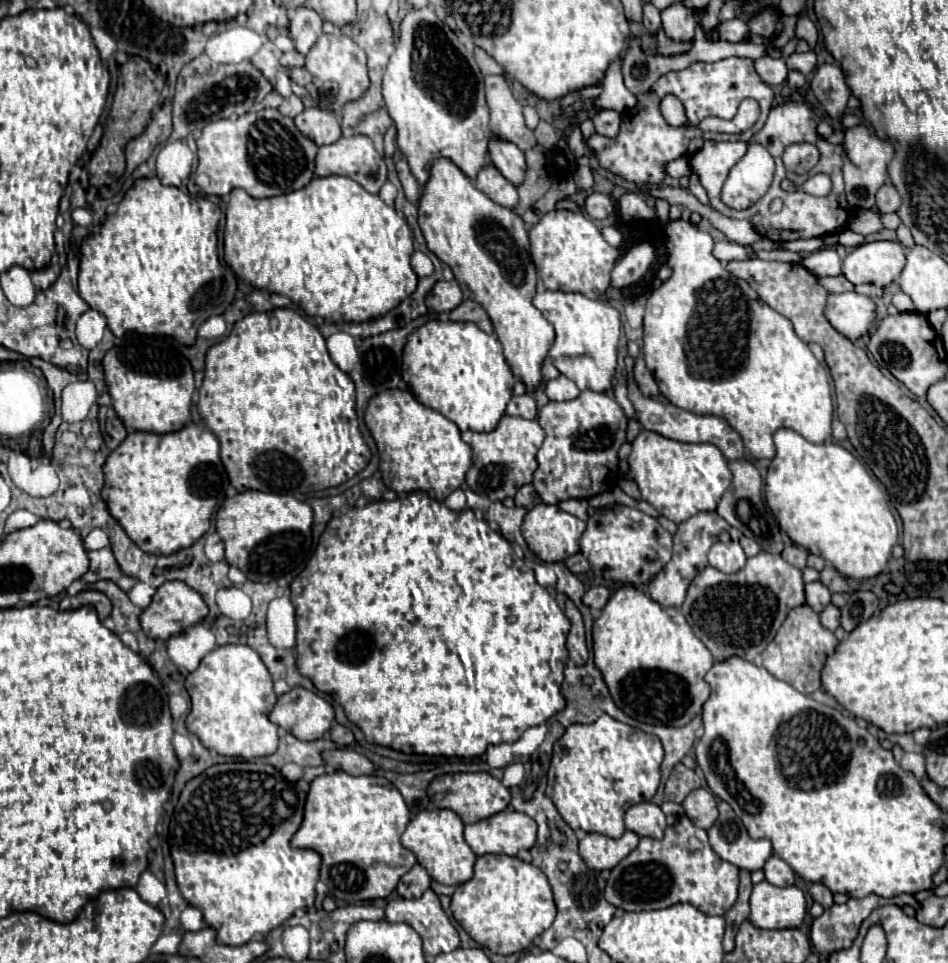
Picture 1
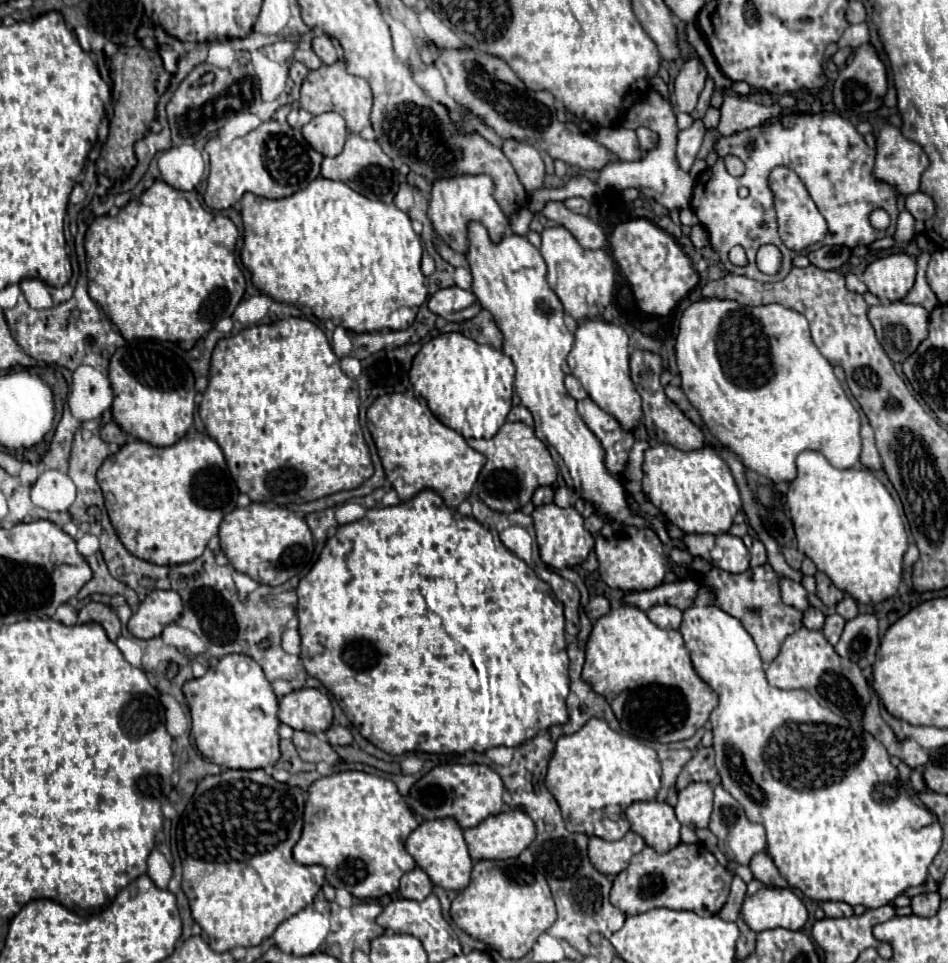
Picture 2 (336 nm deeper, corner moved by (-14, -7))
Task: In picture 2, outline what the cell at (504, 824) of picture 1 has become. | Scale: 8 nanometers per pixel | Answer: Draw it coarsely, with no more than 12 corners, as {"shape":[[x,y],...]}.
{"shape":[[520,809],[464,831],[474,861],[518,857],[536,825]]}

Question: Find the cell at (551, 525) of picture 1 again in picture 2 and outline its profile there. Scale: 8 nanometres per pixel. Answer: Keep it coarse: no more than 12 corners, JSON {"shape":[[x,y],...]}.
{"shape":[[574,507],[534,509],[540,557],[554,569],[580,565],[594,537]]}

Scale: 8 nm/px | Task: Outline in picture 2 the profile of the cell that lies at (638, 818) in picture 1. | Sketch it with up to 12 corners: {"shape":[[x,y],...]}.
{"shape":[[640,801],[626,819],[646,845],[666,853],[680,843],[668,803]]}

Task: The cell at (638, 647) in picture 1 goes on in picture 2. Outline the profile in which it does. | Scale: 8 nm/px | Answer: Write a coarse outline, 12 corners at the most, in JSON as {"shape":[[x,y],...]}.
{"shape":[[634,605],[594,623],[582,677],[642,741],[718,705],[682,633]]}

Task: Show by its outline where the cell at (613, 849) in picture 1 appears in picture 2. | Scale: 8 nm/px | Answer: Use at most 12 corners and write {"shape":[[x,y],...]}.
{"shape":[[628,831],[618,841],[590,837],[588,855],[604,875],[624,871],[646,847]]}

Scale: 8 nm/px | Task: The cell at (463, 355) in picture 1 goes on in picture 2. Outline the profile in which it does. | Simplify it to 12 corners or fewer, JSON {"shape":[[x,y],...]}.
{"shape":[[442,333],[410,383],[444,425],[492,439],[512,407],[514,363]]}

